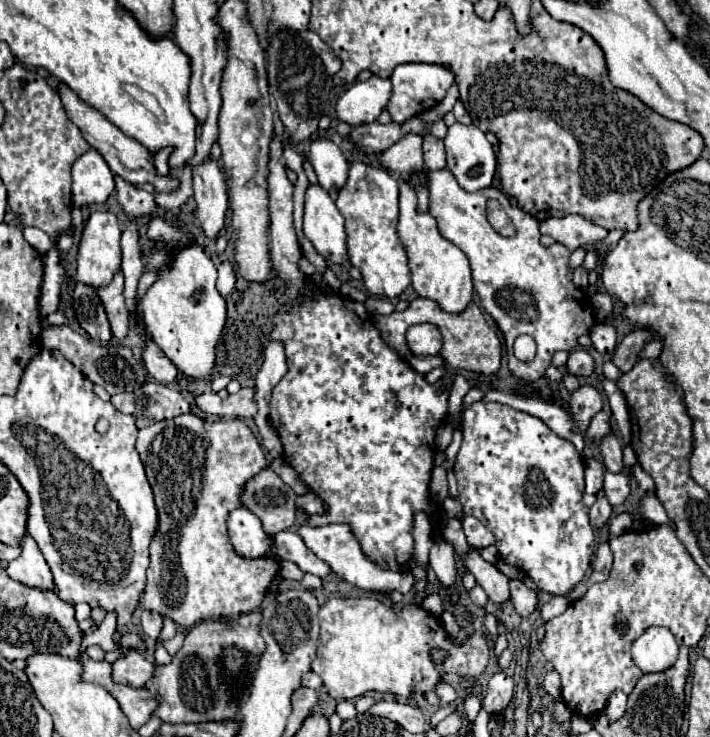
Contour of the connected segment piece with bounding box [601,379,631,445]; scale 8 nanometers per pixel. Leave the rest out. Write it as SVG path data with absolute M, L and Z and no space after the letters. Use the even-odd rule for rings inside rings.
M601 379L601 387L609 399L609 407L613 413L613 419L617 423L617 433L621 435L623 445L631 443L631 423L629 423L629 411L623 393L617 389L617 385L609 379Z

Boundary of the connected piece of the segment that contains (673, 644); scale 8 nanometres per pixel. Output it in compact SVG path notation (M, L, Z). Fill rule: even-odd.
M649 627L633 643L633 661L643 673L669 669L677 659L679 645L667 627Z

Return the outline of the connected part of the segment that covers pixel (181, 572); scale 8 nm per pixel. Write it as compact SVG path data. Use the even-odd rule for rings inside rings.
M179 415L169 421L157 421L139 429L137 451L147 471L147 479L155 493L159 509L159 527L151 543L151 565L147 569L147 587L141 595L143 611L155 611L169 617L183 629L191 629L209 619L237 619L245 613L257 611L263 593L279 571L275 559L243 559L239 557L229 539L225 519L227 513L239 507L243 483L267 467L267 457L251 429L241 419L207 421L197 415Z

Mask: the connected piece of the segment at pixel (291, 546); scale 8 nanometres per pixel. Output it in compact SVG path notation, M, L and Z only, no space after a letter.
M291 529L281 531L275 535L275 547L281 555L281 559L293 561L303 573L313 573L317 577L325 577L329 575L329 567L325 561L321 561L319 557L315 557L315 553L311 553L305 543L299 539L299 535Z

